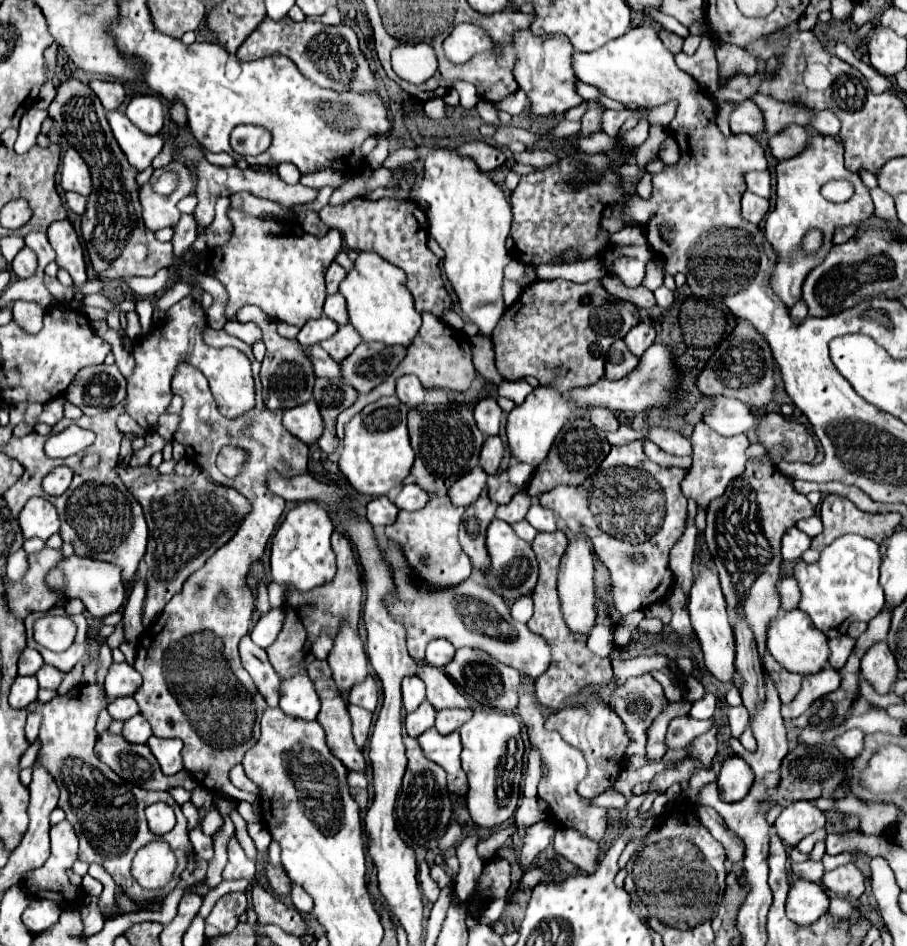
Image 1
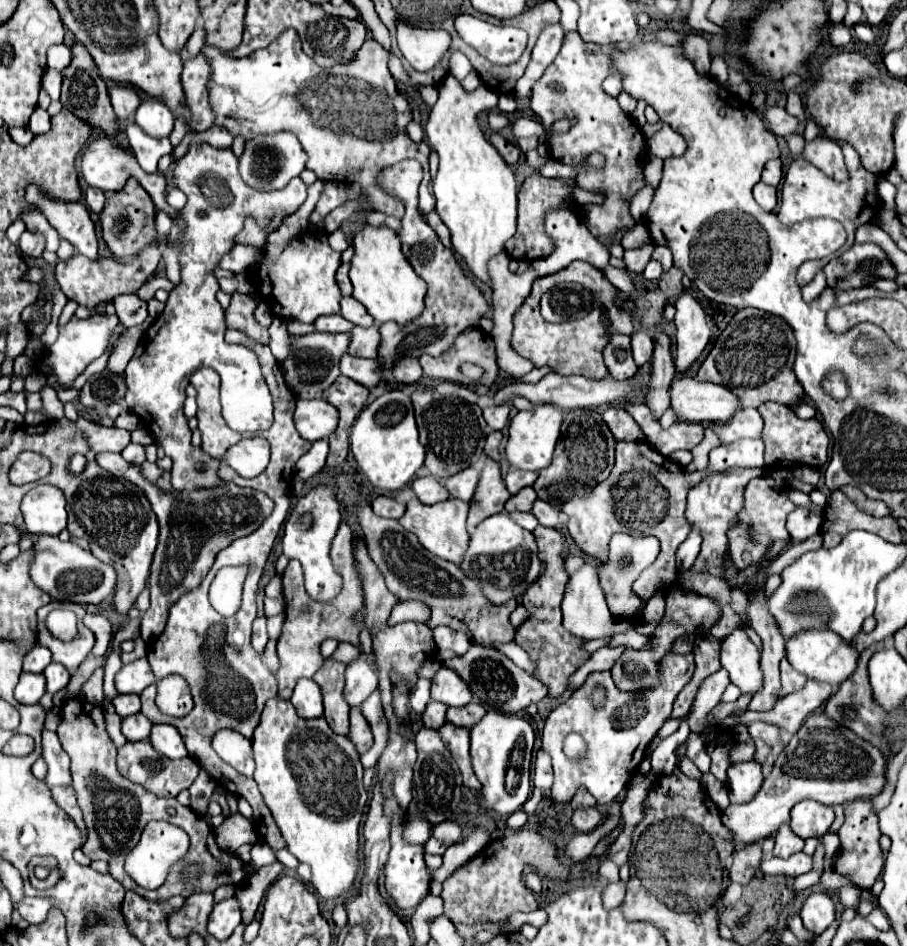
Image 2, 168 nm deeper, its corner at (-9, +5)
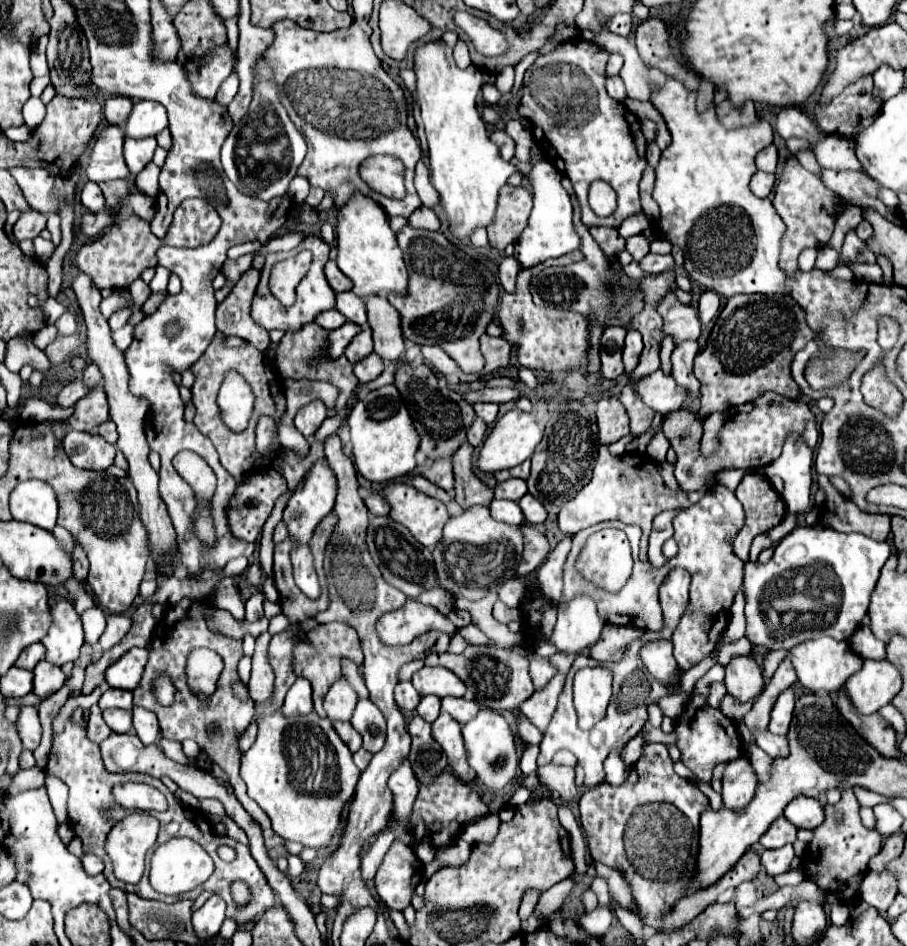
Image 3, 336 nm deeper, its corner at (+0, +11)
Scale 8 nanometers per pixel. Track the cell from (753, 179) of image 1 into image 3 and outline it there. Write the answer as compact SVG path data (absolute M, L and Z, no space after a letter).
M774 145L762 149L762 151L756 155L756 167L758 167L760 171L774 173L774 171L776 171L776 163L778 163L778 153L776 153L776 147L774 147Z

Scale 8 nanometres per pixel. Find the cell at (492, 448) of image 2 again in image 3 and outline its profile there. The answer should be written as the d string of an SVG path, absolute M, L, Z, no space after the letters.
M476 417L474 423L472 423L472 427L470 427L470 431L468 431L468 443L474 445L474 447L480 447L482 441L484 441L486 429L488 429L488 425L486 425L482 419Z

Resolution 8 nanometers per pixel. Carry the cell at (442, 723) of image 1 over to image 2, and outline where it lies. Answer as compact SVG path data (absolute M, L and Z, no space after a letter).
M469 703L465 707L449 707L447 709L447 721L451 721L457 727L475 727L477 721L481 721L481 717L485 715L485 707L477 705L477 703Z

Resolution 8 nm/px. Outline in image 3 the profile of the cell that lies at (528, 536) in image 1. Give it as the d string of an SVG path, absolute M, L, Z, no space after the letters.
M494 499L490 503L490 511L492 511L492 517L502 521L502 523L510 523L510 525L516 525L516 527L520 527L524 523L522 509L514 501L496 501Z

